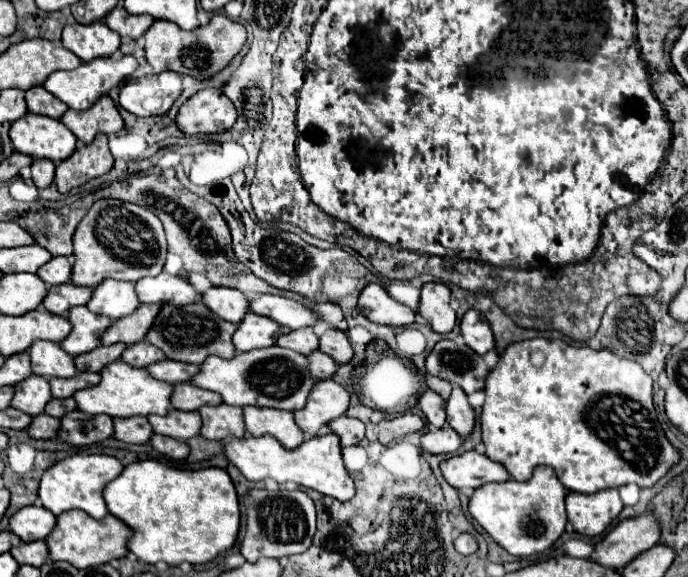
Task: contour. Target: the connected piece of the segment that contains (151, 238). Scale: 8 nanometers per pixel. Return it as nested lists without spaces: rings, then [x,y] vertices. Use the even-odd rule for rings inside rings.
[[[118,199],[96,201],[90,207],[90,211],[84,215],[80,225],[76,227],[72,243],[74,243],[74,265],[72,265],[70,281],[74,285],[94,287],[106,277],[120,279],[120,281],[138,281],[140,277],[158,275],[162,271],[164,259],[166,259],[166,237],[164,237],[164,229],[162,229],[160,219],[152,211],[148,211],[146,207],[140,207],[134,203],[124,203]]]

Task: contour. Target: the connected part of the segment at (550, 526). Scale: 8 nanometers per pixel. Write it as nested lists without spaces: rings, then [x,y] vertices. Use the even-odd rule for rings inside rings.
[[[538,465],[528,481],[508,479],[504,483],[486,483],[474,491],[468,503],[470,515],[484,527],[484,531],[510,555],[528,557],[548,549],[560,539],[566,527],[566,489],[560,485],[554,469]]]

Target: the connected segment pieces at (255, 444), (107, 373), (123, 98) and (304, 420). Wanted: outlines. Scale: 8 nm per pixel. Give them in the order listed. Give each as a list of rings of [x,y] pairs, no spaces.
[[[334,433],[318,435],[310,441],[304,441],[296,449],[284,449],[280,441],[274,437],[234,437],[230,441],[224,441],[224,453],[230,463],[234,463],[242,475],[250,481],[264,481],[264,479],[274,479],[278,483],[284,481],[294,481],[300,487],[316,489],[324,495],[330,495],[338,501],[348,501],[354,497],[354,481],[348,475],[344,463],[342,463],[342,451],[340,451],[340,441]]]
[[[114,361],[114,363],[108,363],[108,367],[100,371],[98,385],[76,391],[74,399],[76,399],[78,409],[88,415],[106,413],[110,417],[132,417],[132,415],[146,417],[152,413],[166,415],[170,407],[170,393],[172,393],[172,385],[164,381],[156,381],[152,375],[146,373],[146,369],[132,369],[124,361]]]
[[[164,71],[152,77],[130,79],[122,85],[118,101],[126,111],[138,117],[150,117],[166,113],[180,97],[180,93],[182,75],[174,71]]]
[[[316,379],[316,385],[312,385],[312,395],[308,395],[304,409],[298,409],[294,413],[296,425],[302,431],[316,433],[320,427],[326,427],[328,421],[344,415],[348,403],[350,395],[342,385],[338,385],[334,379]]]

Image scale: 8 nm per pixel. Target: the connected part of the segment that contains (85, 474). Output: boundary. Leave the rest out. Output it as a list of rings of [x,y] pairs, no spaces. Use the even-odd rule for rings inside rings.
[[[72,455],[66,457],[58,463],[54,463],[40,481],[40,503],[52,511],[54,515],[60,515],[64,511],[70,509],[82,509],[88,515],[92,515],[94,519],[104,519],[108,515],[108,507],[104,505],[104,497],[102,497],[102,489],[104,485],[108,485],[108,481],[116,479],[120,475],[120,471],[124,471],[124,465],[120,459],[112,457],[112,455]]]

